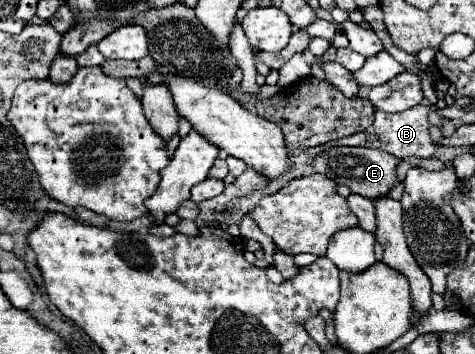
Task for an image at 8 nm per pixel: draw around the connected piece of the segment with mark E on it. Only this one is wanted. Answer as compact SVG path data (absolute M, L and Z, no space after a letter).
M339 146L339 148L325 148L325 152L321 152L313 160L313 168L315 168L315 172L333 178L337 184L349 186L353 194L375 200L375 198L379 198L379 194L389 194L389 190L399 184L399 178L397 178L399 162L401 160L397 160L393 154L383 152L383 150Z

